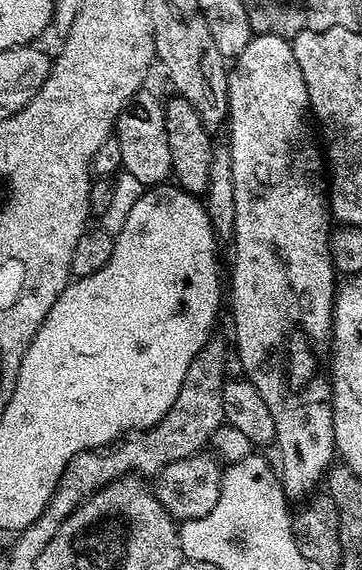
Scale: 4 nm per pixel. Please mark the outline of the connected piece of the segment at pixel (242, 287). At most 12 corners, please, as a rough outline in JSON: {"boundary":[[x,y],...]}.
{"boundary":[[291,41],[228,75],[232,330],[289,499],[337,457],[326,158]]}

